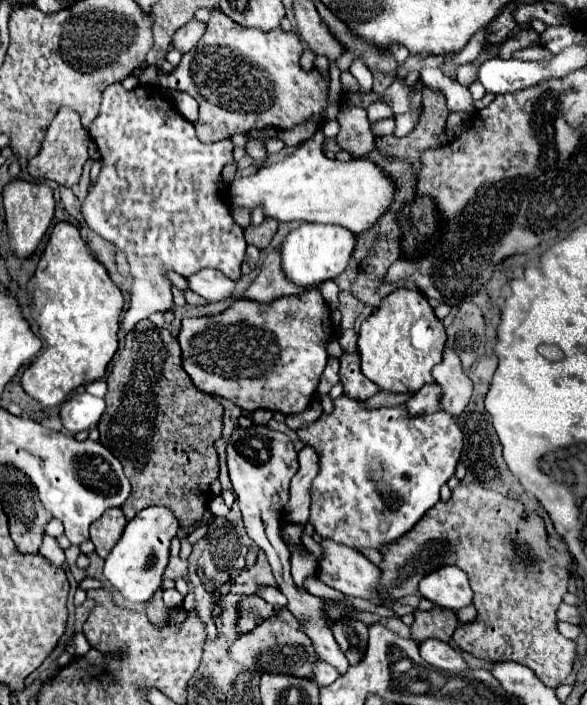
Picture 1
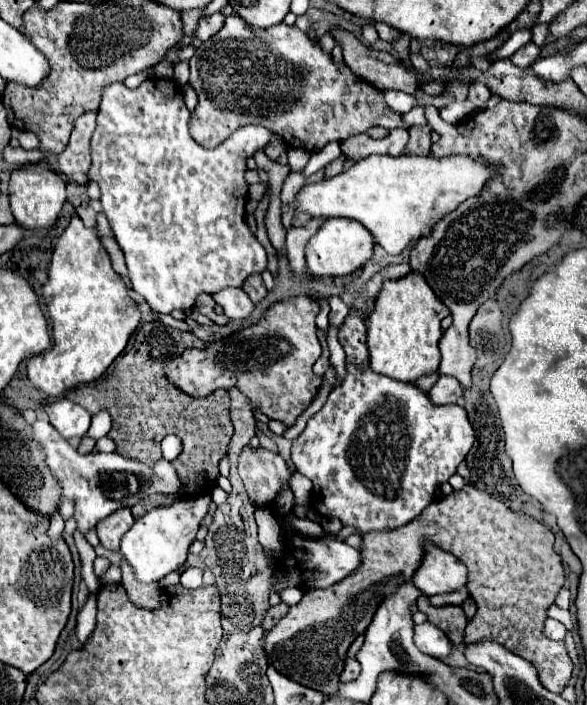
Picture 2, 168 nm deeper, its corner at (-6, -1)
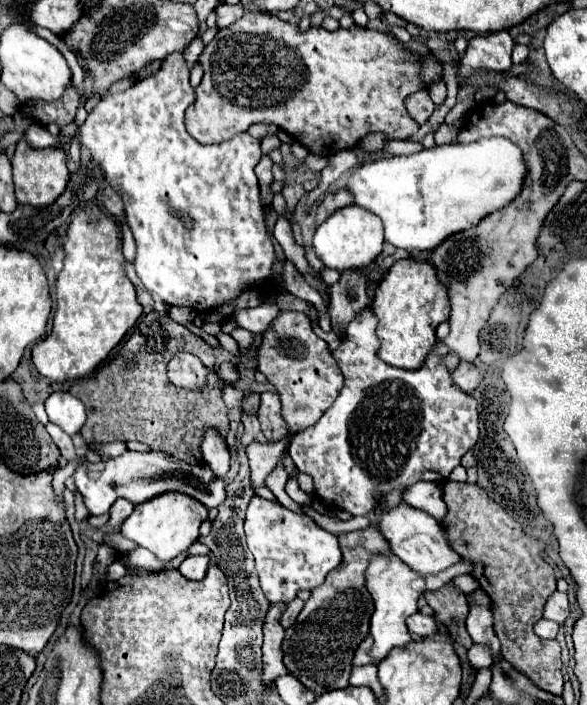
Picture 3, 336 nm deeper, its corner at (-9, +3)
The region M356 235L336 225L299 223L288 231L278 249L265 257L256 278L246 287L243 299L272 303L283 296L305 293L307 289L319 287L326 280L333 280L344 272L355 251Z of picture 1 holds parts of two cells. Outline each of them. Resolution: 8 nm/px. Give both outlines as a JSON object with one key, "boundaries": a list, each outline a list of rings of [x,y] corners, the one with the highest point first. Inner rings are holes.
{"boundaries":[[[[299,223],[288,231],[279,246],[281,268],[285,279],[304,291],[319,287],[326,280],[333,280],[344,272],[355,251],[356,235],[336,225]]],[[[275,249],[265,257],[260,272],[243,292],[243,299],[268,304],[283,296],[300,293],[305,293],[305,291],[285,279],[284,271],[281,268],[279,249]]]]}

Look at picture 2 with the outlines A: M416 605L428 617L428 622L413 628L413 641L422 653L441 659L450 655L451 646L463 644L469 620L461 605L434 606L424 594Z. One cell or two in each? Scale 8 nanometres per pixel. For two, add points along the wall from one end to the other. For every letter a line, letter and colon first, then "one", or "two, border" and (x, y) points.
A: two, border (428, 622), (435, 624), (451, 645)

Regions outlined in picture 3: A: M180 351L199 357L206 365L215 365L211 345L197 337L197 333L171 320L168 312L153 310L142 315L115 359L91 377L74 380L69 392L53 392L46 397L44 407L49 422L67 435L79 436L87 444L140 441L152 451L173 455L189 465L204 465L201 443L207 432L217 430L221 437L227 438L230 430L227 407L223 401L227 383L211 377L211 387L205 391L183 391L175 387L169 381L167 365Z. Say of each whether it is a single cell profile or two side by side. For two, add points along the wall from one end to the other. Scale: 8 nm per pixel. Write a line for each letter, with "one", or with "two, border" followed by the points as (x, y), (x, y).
A: two, border (69, 392), (76, 396), (85, 407), (85, 421), (80, 428), (79, 435)

